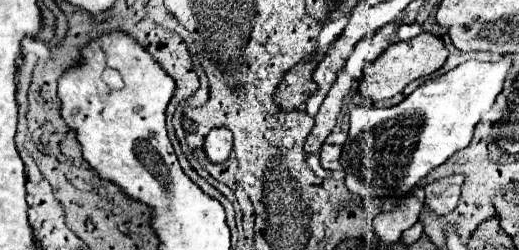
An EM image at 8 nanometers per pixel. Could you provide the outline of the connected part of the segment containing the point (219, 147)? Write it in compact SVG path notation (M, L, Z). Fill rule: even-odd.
M225 126L213 128L205 136L203 150L211 162L225 162L231 154L231 148L233 148L233 134Z

